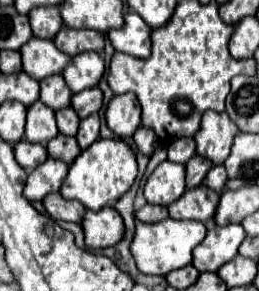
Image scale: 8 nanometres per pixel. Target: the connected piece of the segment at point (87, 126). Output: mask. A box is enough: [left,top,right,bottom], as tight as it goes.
[77,115,99,149]

